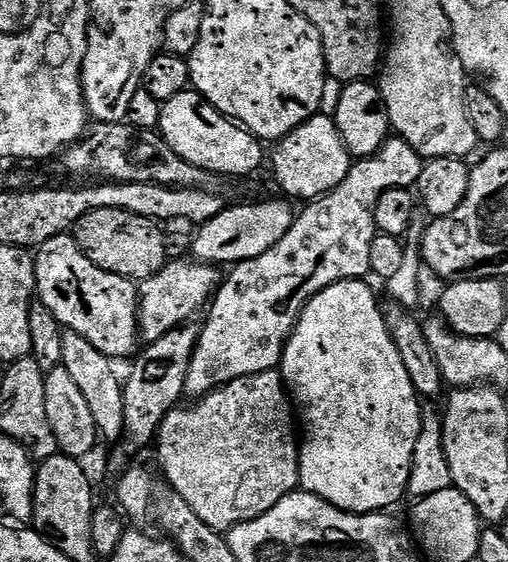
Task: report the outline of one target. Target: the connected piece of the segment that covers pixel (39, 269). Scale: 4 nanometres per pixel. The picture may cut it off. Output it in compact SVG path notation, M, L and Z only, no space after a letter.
M69 233L56 236L37 247L34 254L34 285L37 301L42 302L52 316L56 316L63 331L71 330L84 336L84 340L88 340L92 348L100 348L104 356L111 360L129 359L139 349L137 285L124 276L96 268L96 264L80 252L76 240Z

